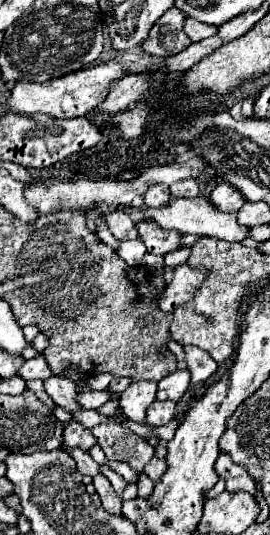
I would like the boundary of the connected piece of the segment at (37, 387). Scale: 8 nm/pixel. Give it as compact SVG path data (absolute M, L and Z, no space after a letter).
M26 381L26 388L32 391L51 411L54 410L55 403L45 392L42 381Z

